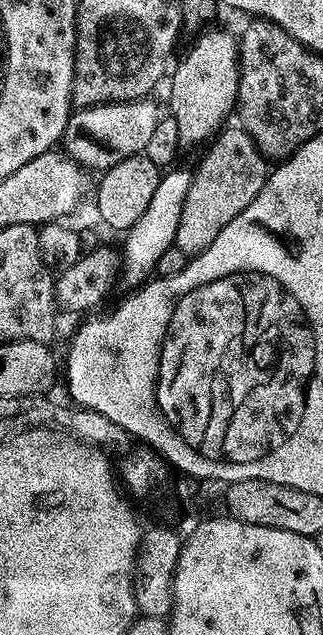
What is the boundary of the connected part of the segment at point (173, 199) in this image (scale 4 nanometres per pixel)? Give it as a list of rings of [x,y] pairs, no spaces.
[[[173,167],[162,172],[159,187],[155,187],[151,204],[124,234],[127,247],[125,246],[123,253],[127,258],[127,273],[133,277],[148,278],[153,273],[155,263],[159,263],[159,255],[163,255],[163,251],[167,251],[167,247],[171,247],[177,240],[179,218],[183,215],[183,199],[187,199],[187,187],[191,187],[193,178],[188,168],[186,170],[177,168]]]

